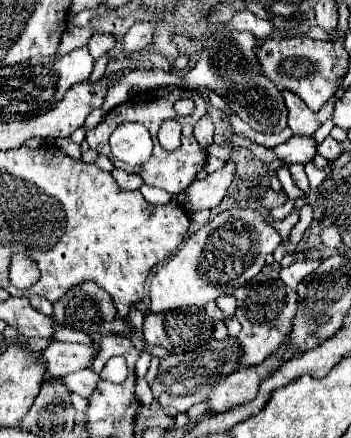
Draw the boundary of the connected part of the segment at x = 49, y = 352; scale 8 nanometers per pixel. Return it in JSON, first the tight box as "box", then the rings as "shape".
{"box":[39,341,97,377],"shape":[[[51,341],[43,351],[39,351],[39,361],[51,377],[63,377],[67,373],[85,369],[95,355],[97,351],[89,345]]]}

